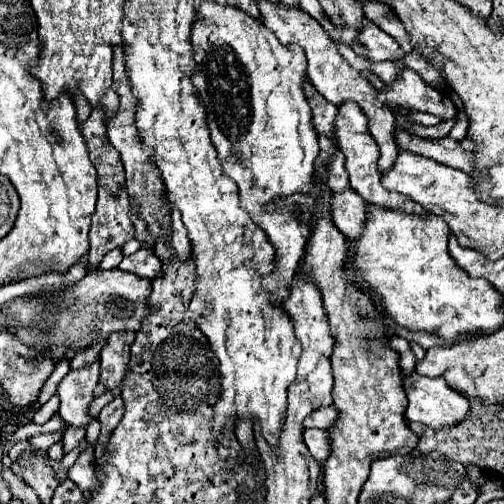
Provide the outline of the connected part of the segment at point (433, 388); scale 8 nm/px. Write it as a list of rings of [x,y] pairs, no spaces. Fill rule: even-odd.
[[[413,374],[411,378],[403,378],[403,382],[405,382],[405,390],[407,390],[407,400],[409,400],[405,416],[411,422],[421,422],[433,430],[443,430],[443,428],[461,424],[471,410],[469,400],[463,398],[461,394],[455,394],[455,390],[451,390],[447,386],[445,378],[423,378],[419,374]]]

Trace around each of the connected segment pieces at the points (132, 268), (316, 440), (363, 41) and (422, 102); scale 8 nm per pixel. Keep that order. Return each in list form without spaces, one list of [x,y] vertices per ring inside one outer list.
[[[141,248],[137,250],[135,254],[131,256],[125,256],[119,264],[121,270],[127,270],[127,272],[137,272],[141,276],[147,276],[149,280],[155,278],[155,274],[161,272],[161,260],[153,254],[153,250],[147,250],[147,248]]]
[[[309,428],[309,430],[303,432],[303,438],[305,438],[305,444],[307,444],[311,456],[317,462],[325,462],[329,452],[331,452],[329,432],[327,430],[319,430],[319,428]]]
[[[367,20],[367,26],[363,26],[359,36],[353,40],[351,48],[355,54],[359,54],[371,62],[401,60],[401,56],[403,56],[401,46],[395,42],[395,38],[391,38],[371,20]]]
[[[403,68],[403,72],[399,72],[393,84],[381,90],[381,96],[383,96],[383,102],[391,108],[405,106],[417,112],[437,114],[443,120],[457,116],[455,104],[445,102],[445,96],[439,90],[431,88],[417,72],[409,68]]]

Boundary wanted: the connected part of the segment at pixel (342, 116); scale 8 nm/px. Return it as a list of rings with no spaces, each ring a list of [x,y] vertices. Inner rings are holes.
[[[345,102],[343,106],[339,106],[335,132],[337,132],[337,146],[345,156],[345,168],[349,172],[349,184],[367,204],[375,204],[375,206],[381,206],[387,210],[401,210],[407,214],[419,214],[419,216],[427,214],[419,204],[411,202],[409,198],[403,198],[403,194],[389,192],[381,186],[381,174],[377,170],[377,160],[379,160],[377,142],[373,140],[373,136],[369,132],[367,116],[363,114],[363,110],[359,110],[359,106],[355,106],[355,102]]]

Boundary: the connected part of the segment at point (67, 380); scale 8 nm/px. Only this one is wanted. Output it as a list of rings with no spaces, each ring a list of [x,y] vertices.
[[[91,364],[81,370],[71,370],[57,386],[61,400],[59,416],[71,428],[87,428],[93,422],[89,406],[95,400],[95,388],[99,384],[99,364]]]

